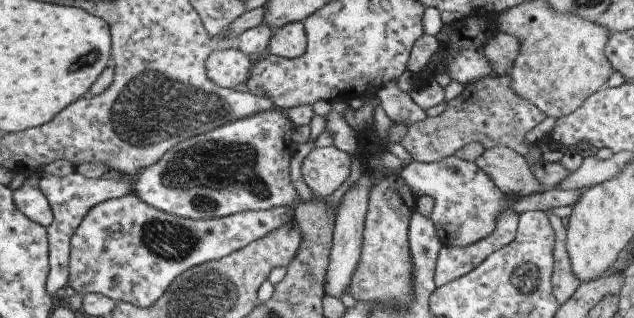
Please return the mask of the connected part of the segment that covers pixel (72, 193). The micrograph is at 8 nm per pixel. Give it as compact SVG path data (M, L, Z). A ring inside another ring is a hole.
M72 172L64 177L44 174L39 177L36 185L48 200L52 221L46 228L48 236L48 275L46 276L45 290L51 297L59 288L66 286L68 277L68 254L70 251L70 238L81 222L83 215L96 204L107 199L114 199L131 192L132 180L129 177L123 177L118 173L111 173L97 177L96 179L86 178Z

